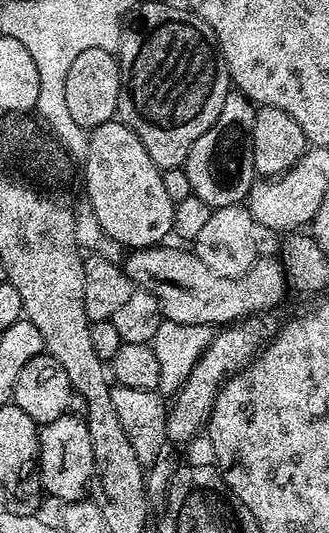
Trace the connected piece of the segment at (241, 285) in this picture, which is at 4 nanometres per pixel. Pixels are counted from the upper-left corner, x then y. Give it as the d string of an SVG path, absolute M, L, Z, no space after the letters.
M162 244L160 246L149 246L145 250L132 251L129 259L123 262L127 276L133 282L134 287L151 292L155 300L159 300L159 308L162 315L171 321L179 324L207 325L214 328L224 328L242 318L252 318L264 315L266 312L273 312L277 305L284 300L287 295L287 283L285 280L285 268L281 265L280 257L265 258L258 257L252 268L243 276L238 278L227 278L215 276L203 260L193 253L192 249L180 250L177 246Z

